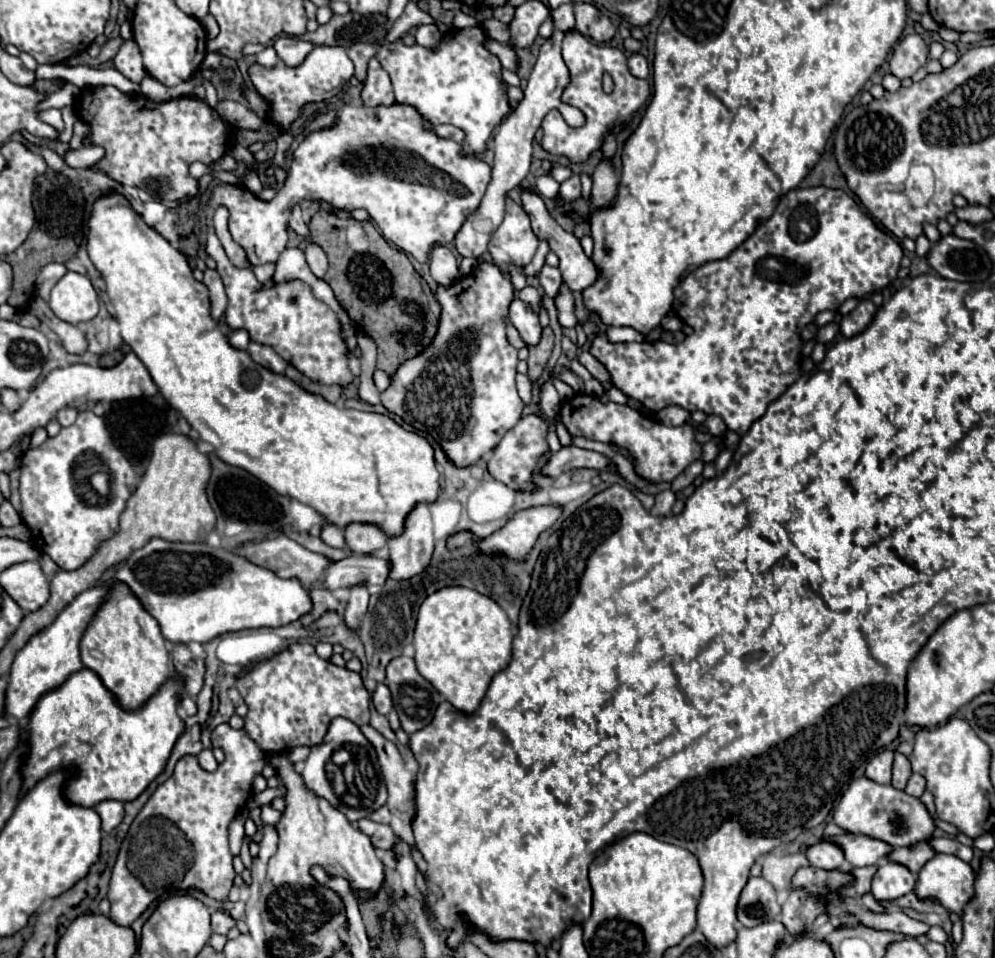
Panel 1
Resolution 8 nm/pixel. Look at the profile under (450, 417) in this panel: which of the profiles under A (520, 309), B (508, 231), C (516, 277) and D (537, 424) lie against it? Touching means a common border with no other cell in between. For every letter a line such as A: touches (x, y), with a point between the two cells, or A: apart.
A: touches (509, 310)
B: touches (500, 269)
C: touches (512, 283)
D: touches (511, 428)

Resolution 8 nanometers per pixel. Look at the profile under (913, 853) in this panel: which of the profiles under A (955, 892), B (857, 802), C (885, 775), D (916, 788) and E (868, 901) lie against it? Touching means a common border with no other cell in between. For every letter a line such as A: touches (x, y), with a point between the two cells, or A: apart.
A: touches (926, 863)
B: touches (911, 844)
C: apart
D: apart
E: apart

